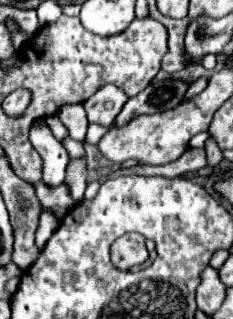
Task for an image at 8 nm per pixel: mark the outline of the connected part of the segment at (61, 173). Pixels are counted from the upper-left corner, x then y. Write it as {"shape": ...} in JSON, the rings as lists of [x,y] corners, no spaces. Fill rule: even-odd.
{"shape":[[[45,118],[31,124],[31,144],[39,150],[43,158],[43,182],[47,186],[61,186],[65,178],[65,168],[69,164],[69,154],[63,144],[51,134]]]}

